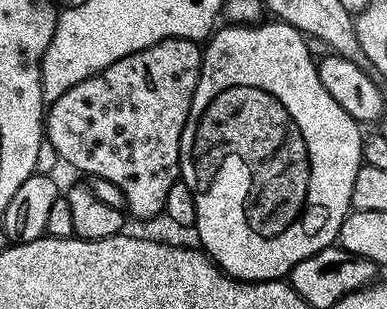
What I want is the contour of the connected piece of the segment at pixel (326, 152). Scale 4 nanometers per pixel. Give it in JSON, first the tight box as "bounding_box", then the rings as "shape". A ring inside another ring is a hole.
{"bounding_box":[180,20,362,282],"shape":[[[260,20],[247,25],[224,24],[224,27],[221,25],[207,39],[202,50],[204,59],[200,79],[196,85],[194,100],[190,104],[186,128],[182,128],[180,145],[180,177],[190,188],[190,192],[194,192],[196,205],[194,233],[200,237],[199,245],[225,274],[231,278],[238,278],[241,282],[274,282],[287,279],[292,273],[294,264],[298,264],[298,260],[306,260],[306,256],[314,256],[314,252],[322,252],[326,247],[333,245],[340,237],[344,217],[350,213],[354,176],[358,176],[358,168],[362,164],[361,123],[351,118],[342,108],[342,104],[338,104],[338,100],[334,100],[334,96],[330,96],[330,92],[322,88],[322,80],[316,71],[318,62],[315,57],[312,59],[312,54],[308,51],[305,35],[290,23],[270,21],[272,22]]]}

